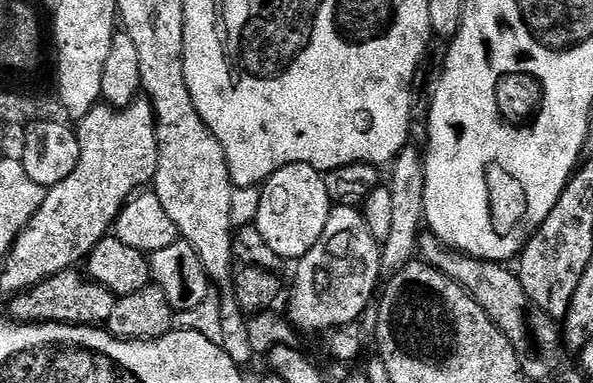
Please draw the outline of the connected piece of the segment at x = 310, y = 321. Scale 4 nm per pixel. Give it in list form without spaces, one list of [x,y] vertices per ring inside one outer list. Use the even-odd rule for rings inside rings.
[[[353,206],[332,209],[322,237],[296,265],[297,277],[293,280],[293,297],[289,300],[287,316],[305,332],[328,334],[344,324],[358,323],[370,311],[382,283],[381,244],[371,230],[367,230],[367,222],[360,211],[349,207]]]

